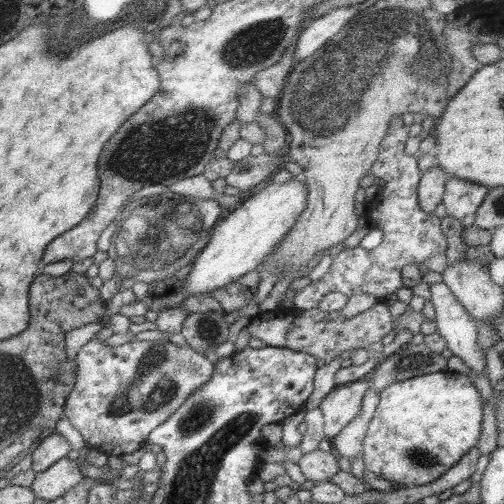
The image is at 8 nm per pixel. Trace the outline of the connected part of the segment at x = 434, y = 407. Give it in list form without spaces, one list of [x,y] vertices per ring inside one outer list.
[[[446,368],[388,384],[378,392],[378,405],[362,440],[361,458],[366,472],[405,487],[437,480],[471,447],[476,446],[481,430],[482,405],[482,396],[469,374],[454,373]]]

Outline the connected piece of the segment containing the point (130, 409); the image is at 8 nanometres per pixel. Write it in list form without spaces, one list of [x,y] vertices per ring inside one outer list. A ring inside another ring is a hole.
[[[92,338],[83,345],[74,358],[76,376],[73,388],[64,402],[64,415],[81,433],[81,438],[103,454],[121,456],[139,450],[147,435],[159,426],[199,385],[210,379],[214,361],[209,356],[195,352],[191,347],[177,346],[167,339],[137,341],[117,346],[103,345],[100,338]]]

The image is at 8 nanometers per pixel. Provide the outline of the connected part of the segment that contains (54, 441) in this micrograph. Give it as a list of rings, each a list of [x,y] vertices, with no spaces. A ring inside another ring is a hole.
[[[52,433],[43,438],[30,454],[32,457],[31,471],[41,473],[52,466],[57,460],[67,456],[72,448],[70,444],[57,433]]]

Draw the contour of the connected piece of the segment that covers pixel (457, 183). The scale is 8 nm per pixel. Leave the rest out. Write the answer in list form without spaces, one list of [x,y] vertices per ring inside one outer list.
[[[446,175],[444,188],[440,204],[445,206],[446,215],[460,222],[463,229],[473,225],[475,212],[479,204],[483,203],[489,188],[483,188],[481,184],[473,184],[467,180],[459,180],[453,175]]]

